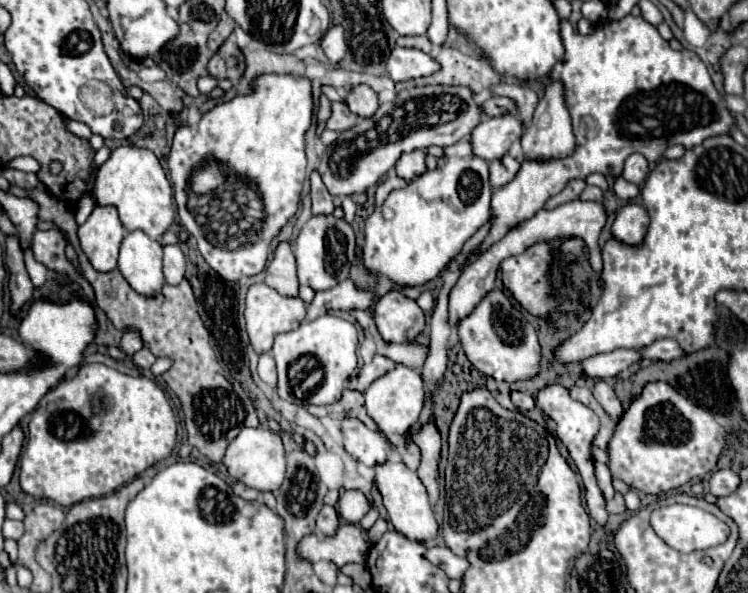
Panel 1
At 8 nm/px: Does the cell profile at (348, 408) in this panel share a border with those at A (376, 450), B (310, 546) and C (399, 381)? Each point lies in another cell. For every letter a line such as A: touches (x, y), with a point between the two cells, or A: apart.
A: touches (362, 422)
B: apart
C: touches (368, 414)

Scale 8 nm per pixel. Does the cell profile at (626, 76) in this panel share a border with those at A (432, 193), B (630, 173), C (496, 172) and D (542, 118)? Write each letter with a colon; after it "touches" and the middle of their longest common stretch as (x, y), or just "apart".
A: touches (490, 202)
B: touches (631, 154)
C: touches (510, 180)
D: touches (571, 124)

